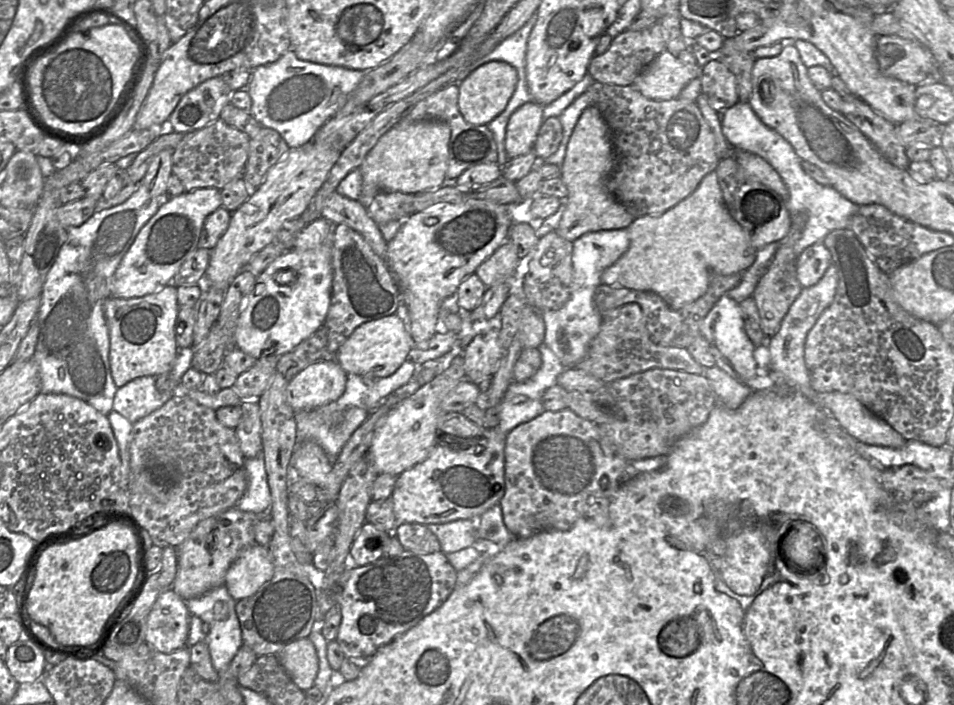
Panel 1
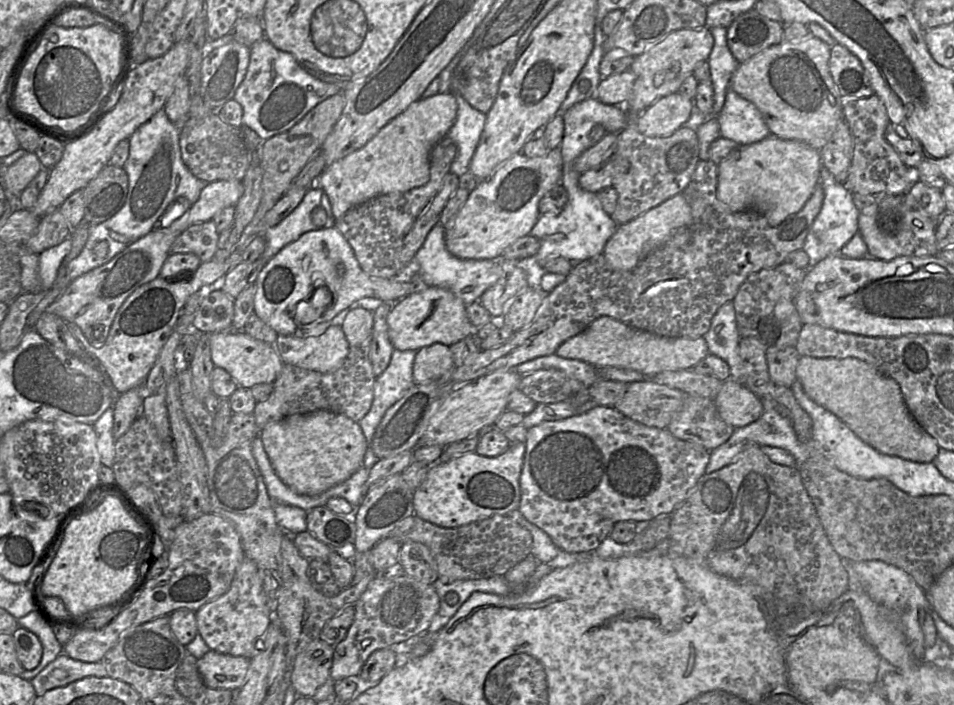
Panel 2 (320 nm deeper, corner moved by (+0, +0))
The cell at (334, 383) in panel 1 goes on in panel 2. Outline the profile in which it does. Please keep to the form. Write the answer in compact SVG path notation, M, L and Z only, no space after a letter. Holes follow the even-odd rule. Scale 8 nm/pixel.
M313 321L312 323L299 324L294 335L278 335L275 348L284 364L292 364L320 373L330 373L343 365L350 346L339 324L332 324L330 321L318 325L318 321Z

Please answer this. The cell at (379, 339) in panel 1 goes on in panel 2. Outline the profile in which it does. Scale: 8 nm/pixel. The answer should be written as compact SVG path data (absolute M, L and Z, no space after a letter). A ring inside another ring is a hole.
M427 286L393 303L386 323L393 348L400 351L418 351L434 343L451 346L466 337L475 336L476 329L470 323L466 305L460 298L447 289Z

